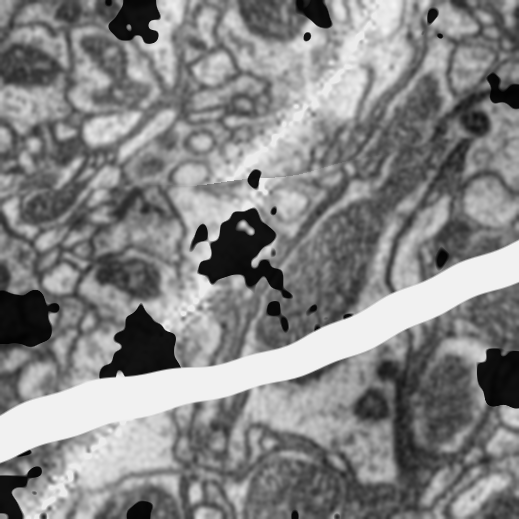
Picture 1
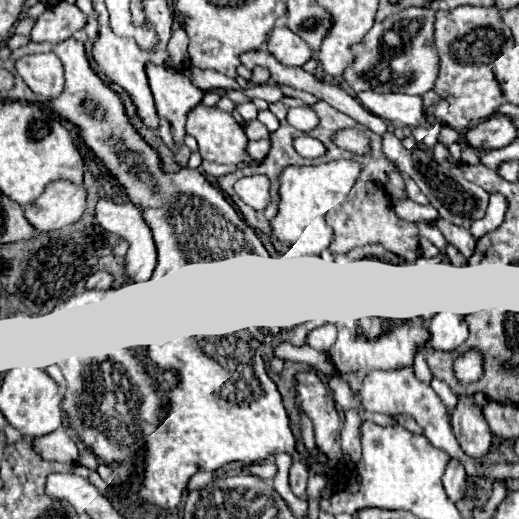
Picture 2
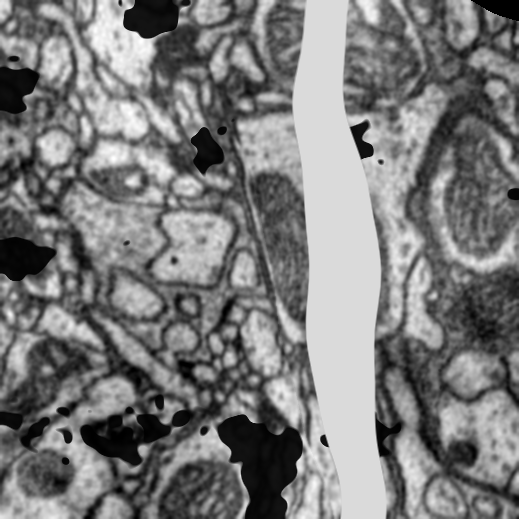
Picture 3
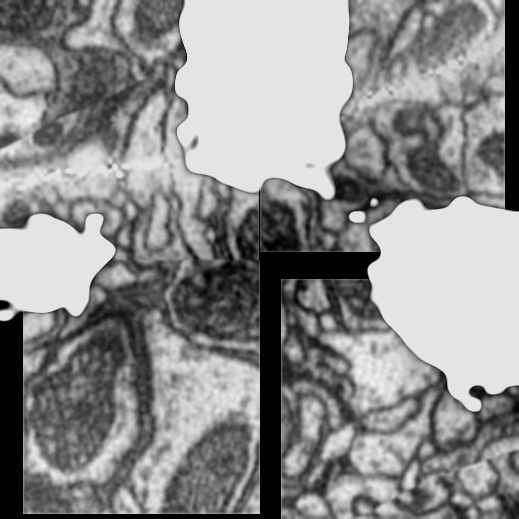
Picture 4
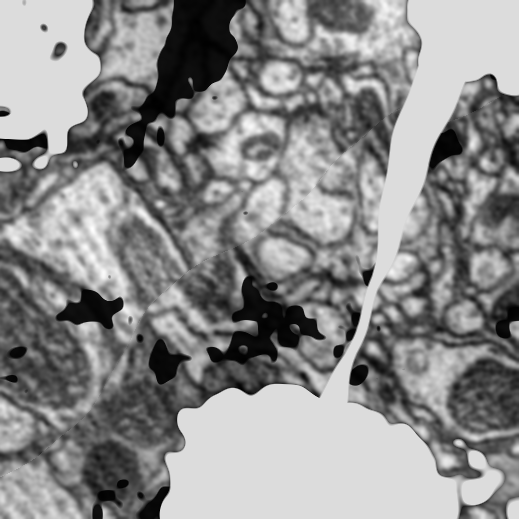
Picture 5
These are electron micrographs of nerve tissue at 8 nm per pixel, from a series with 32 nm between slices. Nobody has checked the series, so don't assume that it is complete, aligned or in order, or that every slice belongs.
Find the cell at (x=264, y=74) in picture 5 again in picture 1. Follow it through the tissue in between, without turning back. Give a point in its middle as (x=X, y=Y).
(x=61, y=281)

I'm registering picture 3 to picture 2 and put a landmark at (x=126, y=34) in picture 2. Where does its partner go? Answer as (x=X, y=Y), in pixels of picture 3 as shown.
(x=311, y=473)

